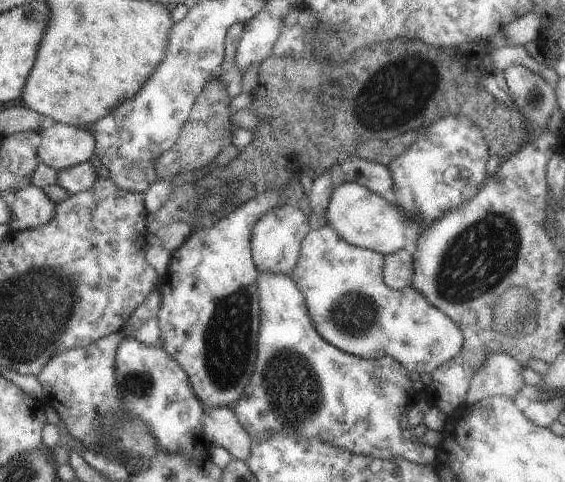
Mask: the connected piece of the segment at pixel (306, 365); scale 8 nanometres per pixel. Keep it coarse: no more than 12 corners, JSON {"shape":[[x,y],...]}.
{"shape":[[257,271],[250,439],[317,437],[432,466],[401,437],[408,371],[325,343],[290,277]]}

